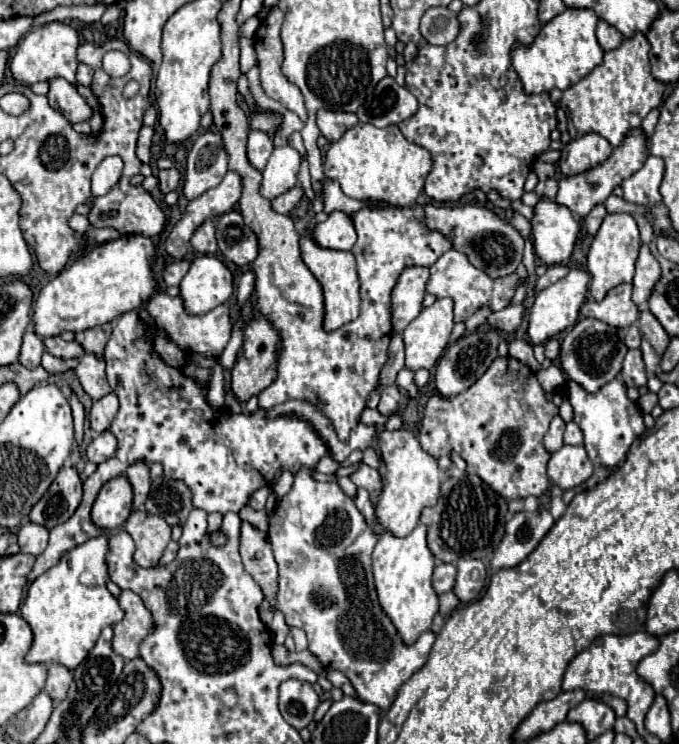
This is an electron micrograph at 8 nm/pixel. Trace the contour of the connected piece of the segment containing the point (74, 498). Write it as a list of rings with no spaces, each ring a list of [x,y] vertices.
[[[62,467],[50,489],[30,511],[30,521],[52,529],[70,519],[80,505],[82,485],[84,479],[76,471],[76,467]]]

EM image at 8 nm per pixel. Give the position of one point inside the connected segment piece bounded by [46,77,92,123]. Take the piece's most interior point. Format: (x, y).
(62, 96)

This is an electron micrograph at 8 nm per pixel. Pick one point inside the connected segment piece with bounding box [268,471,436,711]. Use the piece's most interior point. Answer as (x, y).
(322, 543)

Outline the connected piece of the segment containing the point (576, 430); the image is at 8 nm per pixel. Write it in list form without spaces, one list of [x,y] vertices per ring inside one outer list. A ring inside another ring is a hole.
[[[570,421],[570,423],[566,423],[566,431],[564,431],[564,443],[566,445],[582,445],[582,431],[580,431],[580,427],[574,423],[574,421]]]

